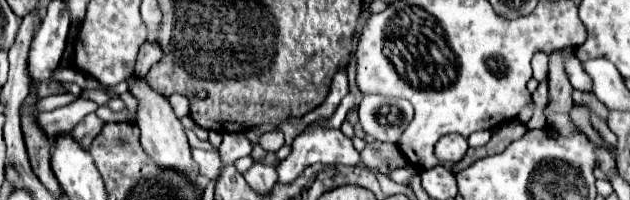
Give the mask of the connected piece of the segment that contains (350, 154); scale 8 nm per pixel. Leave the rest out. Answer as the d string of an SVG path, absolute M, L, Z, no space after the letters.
M319 119L319 121L311 123L307 131L303 131L303 133L299 133L299 135L295 137L295 141L293 141L293 145L291 145L291 147L293 147L291 155L289 155L285 161L281 161L281 163L277 165L279 183L289 183L289 181L293 181L305 167L309 167L309 165L313 165L313 163L323 163L323 165L333 165L333 163L359 165L359 163L361 163L361 155L359 155L359 153L355 151L355 147L351 145L351 139L345 137L339 129L329 129L329 127L325 127L325 125L323 125L325 121L327 121L327 119Z

